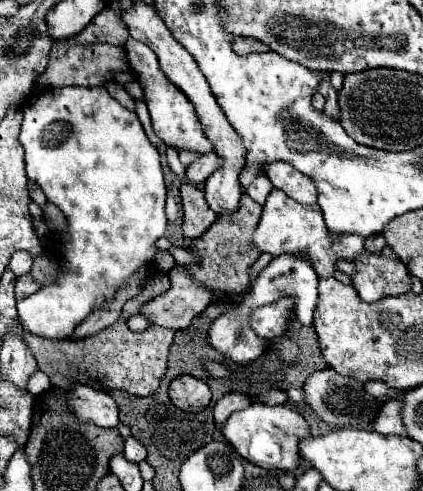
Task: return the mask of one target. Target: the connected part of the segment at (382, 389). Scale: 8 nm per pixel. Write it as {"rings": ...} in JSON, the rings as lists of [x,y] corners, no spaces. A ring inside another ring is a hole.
{"rings":[[[378,380],[366,382],[366,390],[368,390],[372,396],[376,396],[376,398],[388,398],[388,396],[394,392],[390,386],[386,386],[384,382],[378,382]]]}

